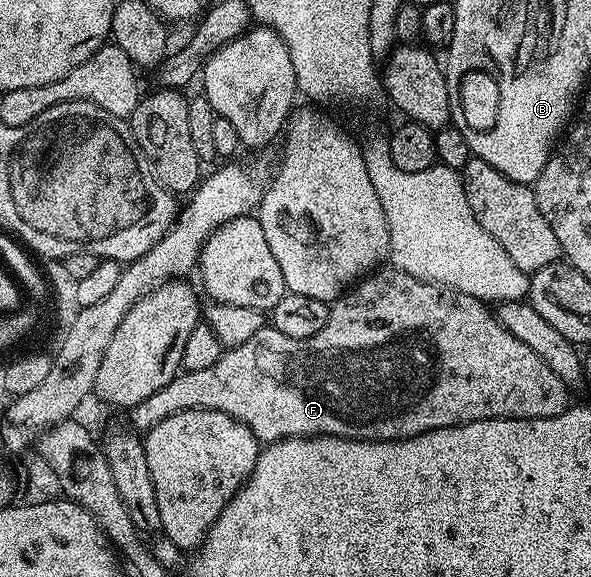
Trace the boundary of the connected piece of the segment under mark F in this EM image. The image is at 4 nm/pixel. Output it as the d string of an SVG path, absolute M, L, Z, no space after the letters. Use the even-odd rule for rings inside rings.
M395 269L377 270L367 277L361 278L351 289L344 291L341 297L335 300L328 308L328 320L314 337L305 339L295 339L286 337L286 333L278 333L271 325L266 325L250 337L250 341L242 341L242 345L227 348L214 365L209 365L207 369L197 371L181 370L158 393L150 393L146 401L139 403L137 407L131 408L131 426L137 432L147 433L151 427L158 425L166 417L170 417L179 411L189 411L190 409L210 409L218 413L226 413L238 421L245 423L254 433L254 437L259 439L261 444L277 443L279 439L303 439L314 435L333 435L343 439L409 439L415 435L421 435L427 431L433 431L439 427L459 427L461 423L473 423L479 419L545 419L554 417L562 413L570 405L569 388L530 349L527 345L522 345L514 333L510 333L494 318L493 312L481 300L470 297L461 291L455 291L449 287L439 287L436 283L427 283L418 277L410 277L410 273Z

